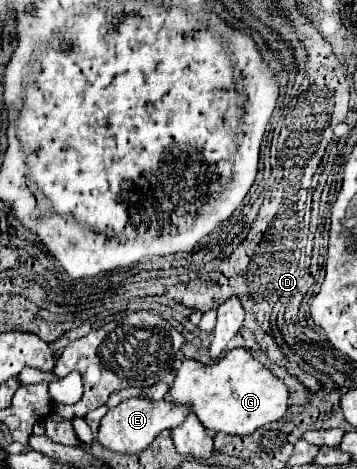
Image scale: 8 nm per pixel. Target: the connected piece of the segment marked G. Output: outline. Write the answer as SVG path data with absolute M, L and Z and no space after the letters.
M241 346L229 350L219 362L213 364L183 360L169 390L169 398L191 404L193 414L197 414L209 432L247 436L259 426L285 416L289 408L289 386L259 360L255 360L245 346Z

